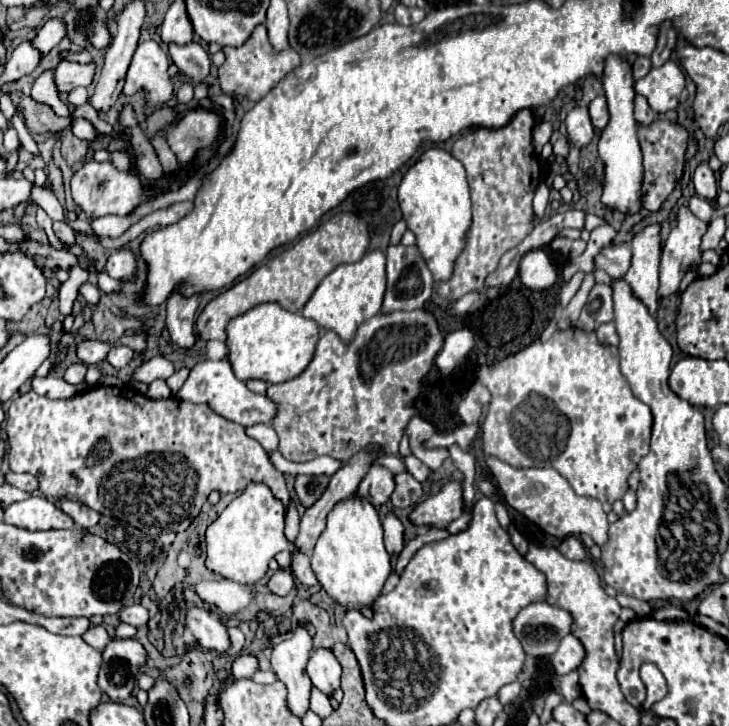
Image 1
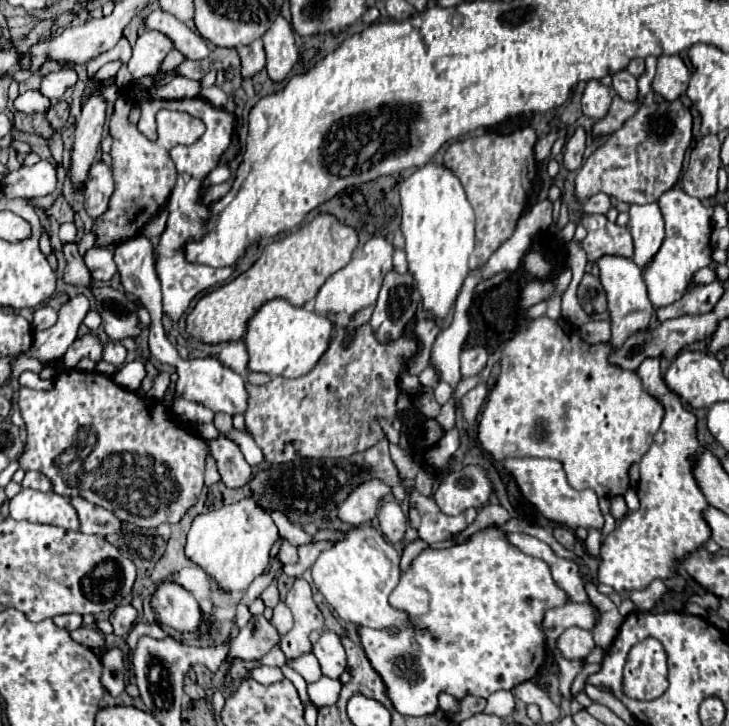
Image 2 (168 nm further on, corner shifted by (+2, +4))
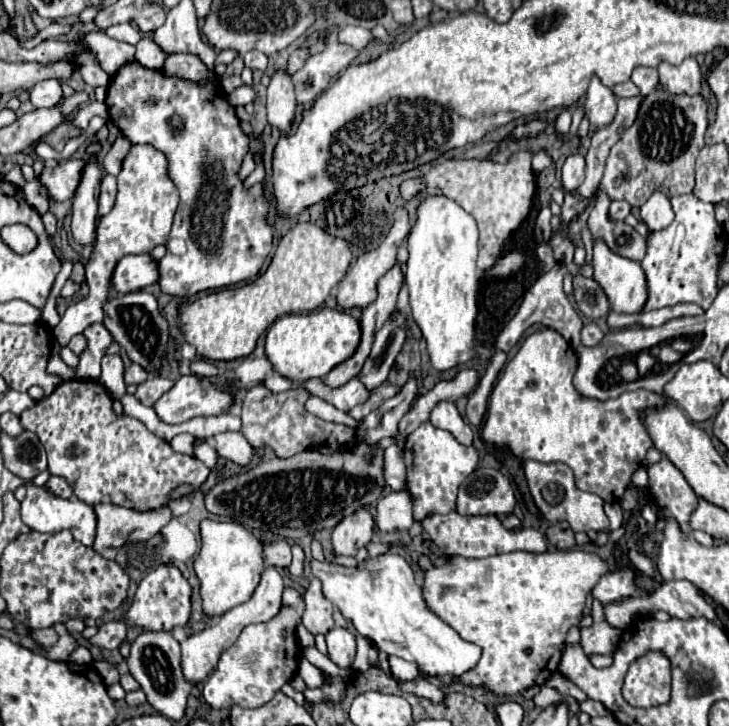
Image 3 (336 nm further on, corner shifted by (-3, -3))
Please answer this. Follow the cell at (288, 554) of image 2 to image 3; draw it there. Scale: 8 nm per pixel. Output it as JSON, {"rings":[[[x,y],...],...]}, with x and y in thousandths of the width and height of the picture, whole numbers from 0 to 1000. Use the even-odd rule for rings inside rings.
{"rings":[[[374,745],[361,751],[361,770],[366,778],[377,778],[383,784],[391,784],[399,778],[399,753],[394,745]]]}

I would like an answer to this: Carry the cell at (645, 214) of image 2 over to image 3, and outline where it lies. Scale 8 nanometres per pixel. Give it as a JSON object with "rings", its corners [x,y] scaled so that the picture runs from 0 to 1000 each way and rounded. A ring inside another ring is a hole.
{"rings":[[[896,263],[879,285],[879,302],[888,307],[893,318],[912,315],[923,304],[923,299],[926,293],[920,288],[920,277],[909,263]]]}

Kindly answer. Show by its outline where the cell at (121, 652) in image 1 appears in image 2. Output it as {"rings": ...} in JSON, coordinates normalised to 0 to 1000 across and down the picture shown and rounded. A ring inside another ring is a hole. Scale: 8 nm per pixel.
{"rings":[[[154,893],[148,898],[143,898],[140,904],[140,942],[143,948],[159,961],[170,953],[173,948],[173,917],[170,917],[170,901],[165,893]]]}

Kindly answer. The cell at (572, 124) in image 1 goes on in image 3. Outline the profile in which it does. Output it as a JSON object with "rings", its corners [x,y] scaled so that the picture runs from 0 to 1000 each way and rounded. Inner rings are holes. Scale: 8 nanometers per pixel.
{"rings":[[[789,211],[778,216],[770,238],[770,255],[775,266],[786,266],[797,252],[800,252],[800,233],[802,233],[802,219],[800,213]]]}

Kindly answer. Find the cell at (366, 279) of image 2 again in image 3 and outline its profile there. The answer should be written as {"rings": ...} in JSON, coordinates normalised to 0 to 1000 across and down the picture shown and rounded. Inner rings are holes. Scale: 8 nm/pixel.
{"rings":[[[545,285],[542,293],[539,293],[542,304],[539,304],[539,313],[534,315],[534,321],[528,324],[525,335],[514,343],[514,346],[503,346],[498,351],[492,351],[492,357],[487,360],[487,365],[481,365],[476,382],[468,387],[465,398],[462,398],[462,417],[471,423],[471,426],[484,426],[484,423],[495,423],[501,426],[509,415],[514,415],[514,387],[531,376],[531,371],[536,371],[536,365],[545,362],[545,340],[550,337],[550,332],[564,321],[564,307],[561,307],[561,296],[558,296],[558,288],[556,285]]]}

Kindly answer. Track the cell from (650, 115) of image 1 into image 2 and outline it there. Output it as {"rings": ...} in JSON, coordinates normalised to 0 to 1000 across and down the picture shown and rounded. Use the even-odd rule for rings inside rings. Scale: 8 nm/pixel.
{"rings":[[[850,96],[840,105],[840,121],[848,127],[848,132],[859,140],[883,140],[875,135],[875,116],[872,116],[872,107],[859,99],[859,96]]]}

